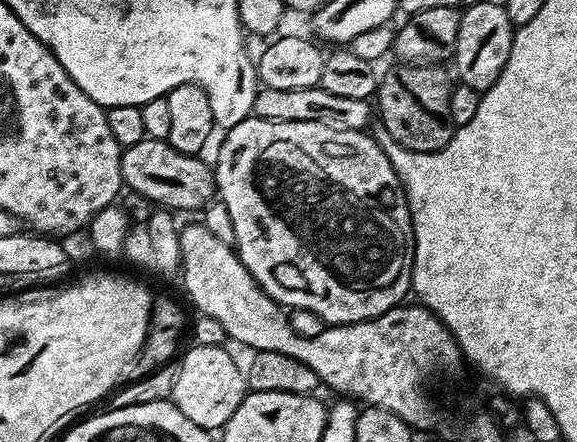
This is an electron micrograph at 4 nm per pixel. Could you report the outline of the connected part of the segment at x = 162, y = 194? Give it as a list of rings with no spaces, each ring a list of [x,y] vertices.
[[[143,139],[138,141],[138,145],[123,148],[120,168],[124,187],[128,191],[136,191],[152,205],[159,205],[161,208],[171,209],[173,212],[199,212],[217,194],[213,168],[209,164],[207,167],[202,160],[200,155],[178,153],[178,149],[174,149],[163,139]]]

